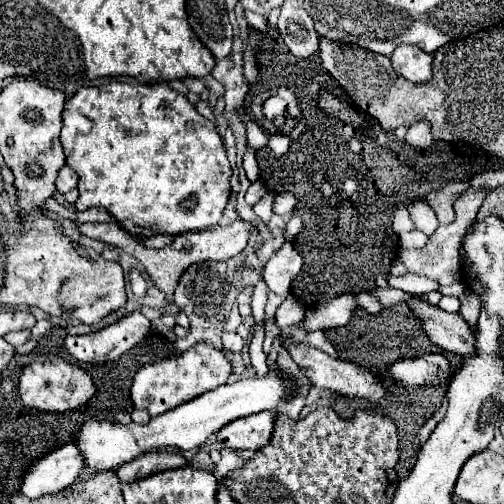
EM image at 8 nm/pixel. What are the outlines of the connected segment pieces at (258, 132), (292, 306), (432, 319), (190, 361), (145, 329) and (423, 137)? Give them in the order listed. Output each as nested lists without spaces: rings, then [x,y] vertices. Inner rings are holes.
[[[242,110],[242,116],[244,116],[244,120],[246,120],[248,146],[250,146],[254,152],[258,152],[260,148],[268,146],[268,136],[264,134],[264,130],[262,130],[262,128],[260,128],[256,122],[252,122],[252,120],[250,120],[250,116],[246,114],[246,110]]]
[[[286,298],[278,306],[274,318],[276,318],[276,326],[280,330],[288,328],[288,326],[294,326],[294,324],[298,324],[304,318],[304,306],[296,298]]]
[[[408,294],[406,304],[430,342],[460,356],[468,356],[468,352],[472,352],[472,332],[460,314],[444,312],[442,308],[426,302],[422,294]]]
[[[194,344],[190,350],[176,358],[158,360],[154,364],[142,366],[132,382],[130,388],[130,400],[134,408],[144,408],[150,412],[150,416],[160,416],[168,412],[174,406],[180,406],[188,400],[194,400],[196,396],[228,382],[228,376],[232,374],[230,362],[210,344]]]
[[[132,312],[120,322],[86,336],[66,336],[64,348],[76,360],[84,364],[102,364],[118,360],[132,346],[142,342],[150,332],[150,322],[140,314]]]
[[[416,122],[408,128],[408,134],[406,134],[406,142],[410,146],[416,146],[416,148],[428,148],[432,144],[432,134],[430,134],[430,124],[428,122]]]

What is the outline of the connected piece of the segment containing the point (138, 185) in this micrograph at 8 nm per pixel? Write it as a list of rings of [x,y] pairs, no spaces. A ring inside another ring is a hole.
[[[110,80],[106,88],[80,88],[64,106],[60,142],[64,146],[66,164],[78,174],[80,196],[76,210],[82,212],[92,206],[102,206],[136,238],[212,228],[218,224],[228,204],[232,168],[216,124],[200,116],[196,106],[174,92],[166,82],[128,84]],[[188,194],[196,194],[196,206],[190,212],[182,212],[178,202]]]

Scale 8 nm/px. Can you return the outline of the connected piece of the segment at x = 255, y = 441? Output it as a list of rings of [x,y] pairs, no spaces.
[[[260,412],[244,420],[226,424],[218,434],[218,442],[230,450],[260,450],[272,440],[272,428],[276,424],[276,412]]]

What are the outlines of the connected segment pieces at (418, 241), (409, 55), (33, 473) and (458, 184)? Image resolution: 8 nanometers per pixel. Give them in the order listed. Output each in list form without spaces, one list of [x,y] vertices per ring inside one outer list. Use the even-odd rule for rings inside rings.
[[[414,230],[414,232],[410,232],[410,234],[406,234],[406,236],[400,237],[400,246],[404,249],[418,249],[424,248],[426,244],[428,244],[428,236],[424,234],[424,232],[420,232],[420,230]]]
[[[400,44],[392,54],[394,70],[410,82],[428,82],[432,78],[432,56],[412,44]]]
[[[66,444],[28,468],[20,492],[28,498],[56,494],[72,486],[82,470],[84,456],[80,456],[80,448],[76,448],[76,444]]]
[[[450,180],[440,190],[432,190],[426,194],[426,200],[428,200],[430,208],[436,212],[440,224],[454,222],[456,213],[452,204],[454,204],[456,196],[460,196],[460,192],[464,192],[464,188],[468,188],[468,180]]]

